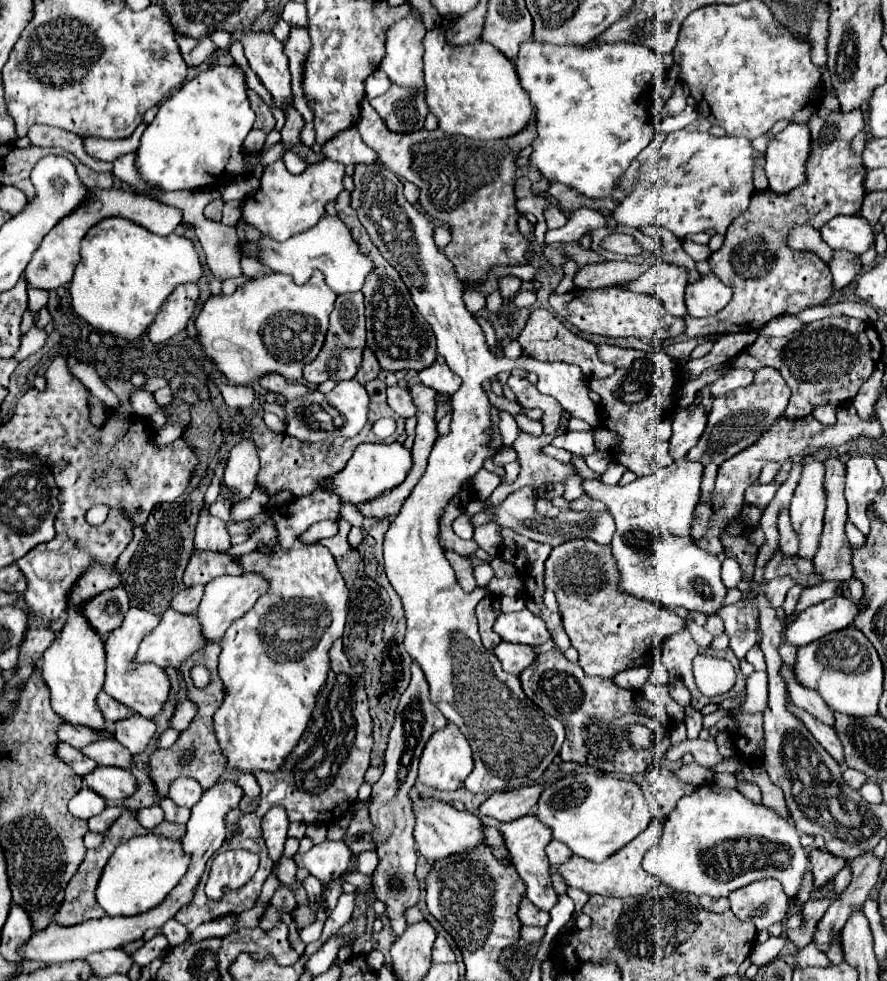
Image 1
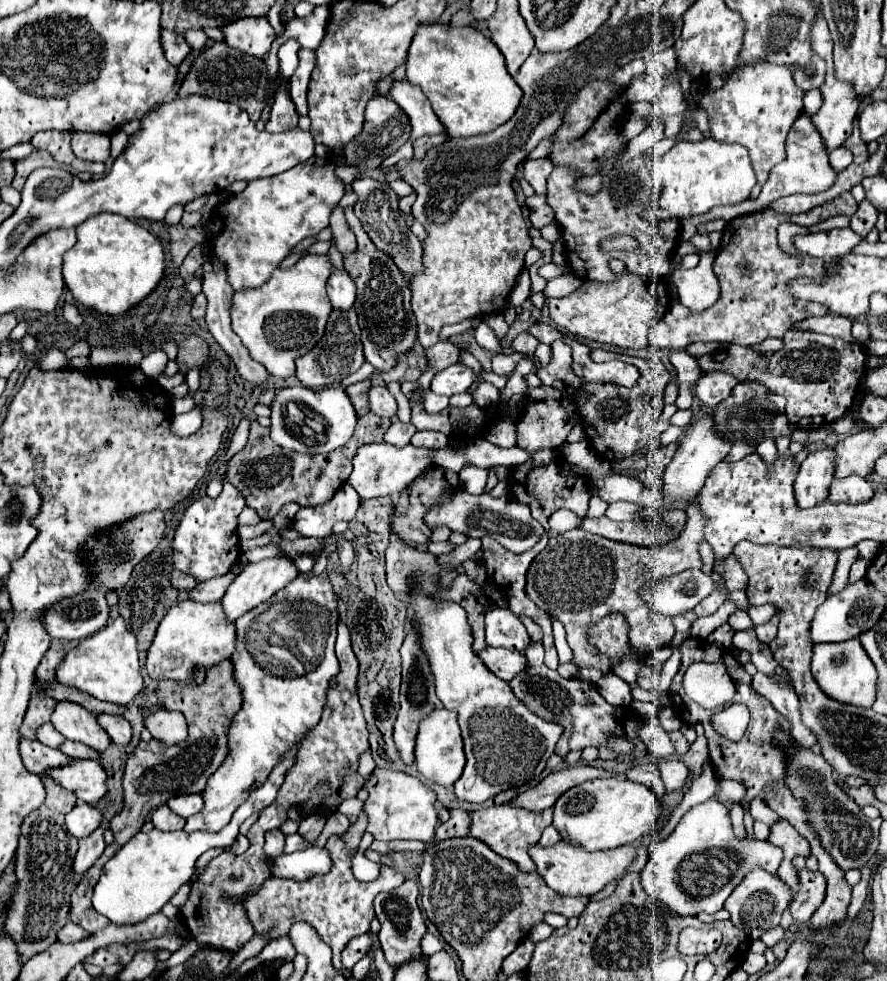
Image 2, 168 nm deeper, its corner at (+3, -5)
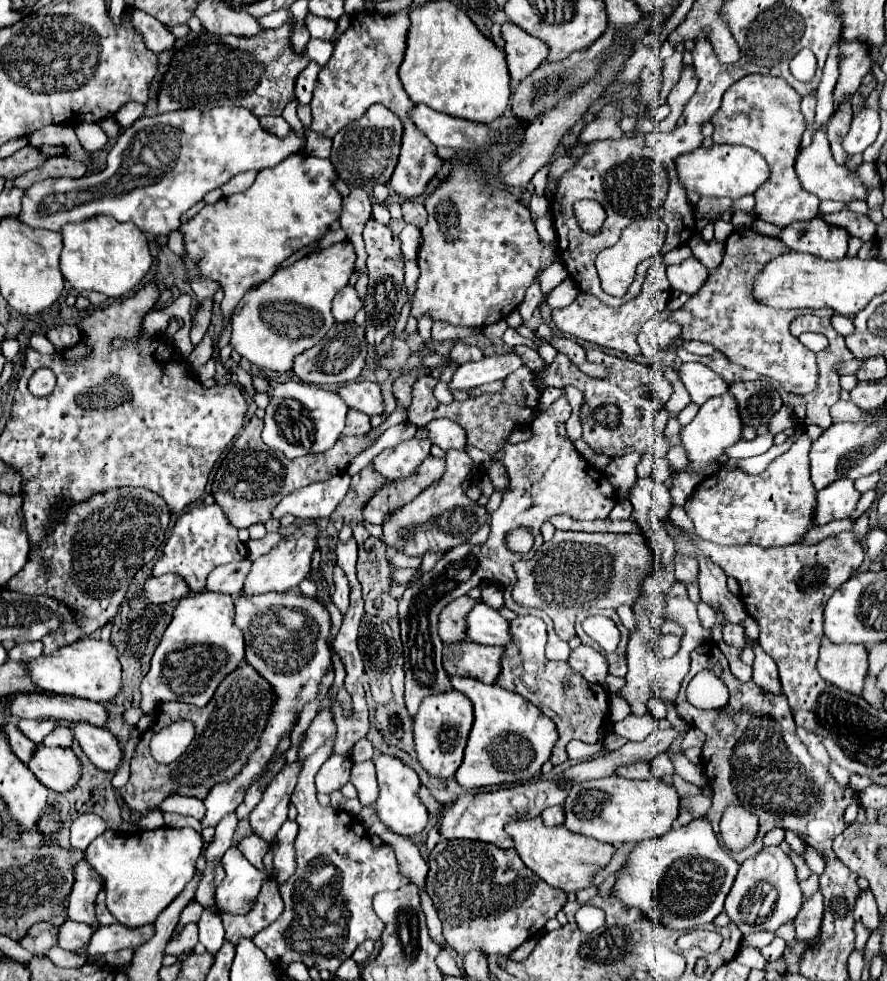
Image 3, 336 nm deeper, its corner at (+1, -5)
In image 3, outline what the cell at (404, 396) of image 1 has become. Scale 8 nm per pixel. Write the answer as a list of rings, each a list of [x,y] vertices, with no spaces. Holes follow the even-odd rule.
[[[358,381],[344,385],[338,395],[346,401],[348,407],[354,407],[366,415],[382,415],[384,399],[380,393],[380,385],[374,381]]]

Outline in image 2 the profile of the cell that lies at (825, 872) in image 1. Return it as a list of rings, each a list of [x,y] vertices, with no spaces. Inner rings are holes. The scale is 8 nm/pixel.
[[[802,869],[798,873],[800,877],[800,889],[794,897],[794,901],[790,903],[790,913],[798,923],[808,923],[808,919],[814,915],[814,911],[822,905],[824,901],[824,889],[826,889],[826,881],[824,875],[818,871],[808,871]]]

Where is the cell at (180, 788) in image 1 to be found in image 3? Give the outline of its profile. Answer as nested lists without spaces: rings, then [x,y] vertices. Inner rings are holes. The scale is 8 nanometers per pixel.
[[[170,795],[160,803],[160,811],[170,811],[178,815],[190,815],[196,819],[204,817],[204,803],[196,797],[180,797],[180,795]]]

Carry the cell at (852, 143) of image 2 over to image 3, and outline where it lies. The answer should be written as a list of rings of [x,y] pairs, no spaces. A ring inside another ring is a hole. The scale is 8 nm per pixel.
[[[844,103],[842,109],[832,115],[828,129],[826,129],[830,147],[832,147],[832,155],[838,161],[838,165],[844,165],[850,159],[850,155],[846,155],[842,149],[842,137],[846,137],[846,133],[850,131],[850,121],[852,121],[852,107],[850,103]]]

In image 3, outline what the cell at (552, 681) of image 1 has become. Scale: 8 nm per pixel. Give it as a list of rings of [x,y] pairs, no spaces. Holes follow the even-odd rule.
[[[516,617],[510,621],[512,643],[504,649],[502,673],[496,685],[520,693],[526,701],[536,705],[544,715],[548,715],[560,733],[560,739],[552,751],[552,765],[560,765],[566,761],[566,745],[572,739],[580,739],[584,743],[596,743],[600,731],[608,723],[608,693],[598,683],[588,683],[580,673],[572,671],[568,663],[548,661],[544,655],[546,645],[546,625],[538,617]],[[570,683],[570,687],[564,687]]]

